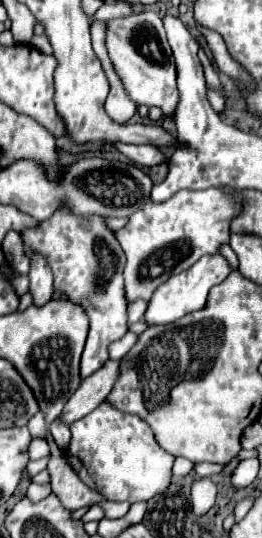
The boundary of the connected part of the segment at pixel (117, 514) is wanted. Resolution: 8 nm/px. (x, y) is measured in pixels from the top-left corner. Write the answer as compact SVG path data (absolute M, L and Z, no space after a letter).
M105 500L105 502L101 502L101 506L103 506L107 518L123 518L127 514L127 510L129 510L129 504L125 504L125 502L109 502L109 500Z

